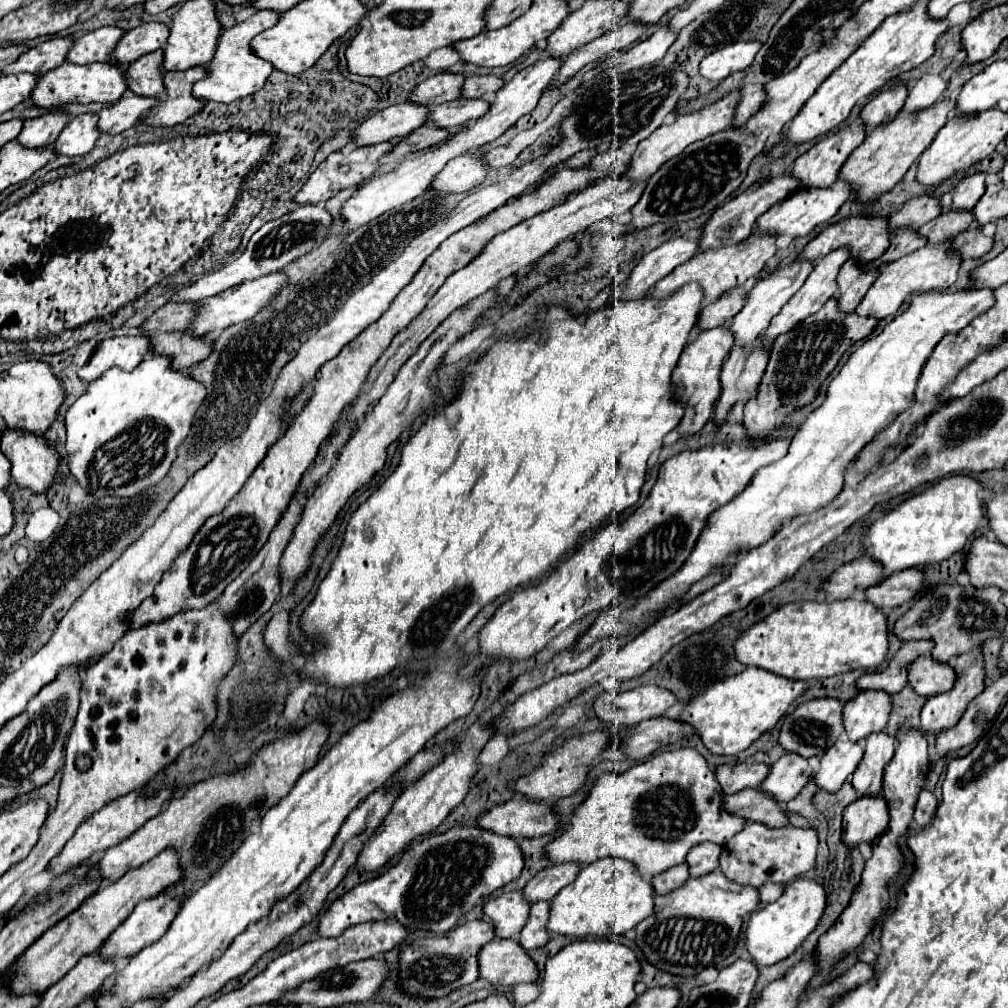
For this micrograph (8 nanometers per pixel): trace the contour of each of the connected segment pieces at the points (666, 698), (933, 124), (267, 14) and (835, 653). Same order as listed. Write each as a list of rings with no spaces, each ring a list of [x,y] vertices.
[[[643,685],[619,693],[615,699],[611,693],[599,693],[593,703],[593,713],[605,723],[633,727],[639,721],[661,717],[675,701],[677,699],[673,699],[669,691],[655,685]]]
[[[943,99],[943,101],[937,101],[921,111],[901,109],[893,121],[881,123],[867,133],[865,141],[845,161],[845,167],[841,169],[839,177],[847,179],[851,185],[859,185],[855,189],[855,193],[861,203],[867,205],[867,203],[875,201],[877,195],[893,189],[903,179],[907,169],[931,145],[937,131],[949,121],[951,113],[955,111],[955,105],[957,103],[953,99]]]
[[[257,11],[247,21],[237,23],[231,29],[221,31],[219,41],[217,41],[217,49],[215,49],[215,55],[205,65],[207,75],[193,85],[193,97],[197,97],[199,101],[231,103],[235,99],[243,99],[247,95],[257,93],[263,87],[263,83],[267,81],[267,77],[271,75],[273,65],[271,63],[265,63],[263,59],[257,59],[257,55],[253,55],[249,51],[249,41],[255,35],[259,35],[261,31],[273,27],[277,23],[277,17],[279,17],[279,13],[275,13],[275,11]]]
[[[865,601],[789,603],[745,629],[733,643],[735,659],[775,675],[805,681],[827,679],[853,669],[879,667],[887,655],[887,617]]]

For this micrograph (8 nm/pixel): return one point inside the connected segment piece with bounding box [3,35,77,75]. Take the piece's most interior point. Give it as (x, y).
(38, 60)

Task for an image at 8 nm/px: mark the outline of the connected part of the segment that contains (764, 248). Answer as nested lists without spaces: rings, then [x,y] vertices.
[[[749,235],[747,239],[743,239],[737,245],[731,247],[719,247],[719,249],[709,249],[705,253],[695,255],[693,259],[689,259],[687,263],[679,265],[677,269],[673,269],[673,273],[669,273],[667,277],[663,277],[653,293],[649,293],[649,297],[669,297],[671,293],[675,293],[681,285],[689,283],[689,281],[697,281],[701,283],[701,287],[705,287],[705,297],[703,297],[703,305],[713,303],[715,299],[719,299],[725,291],[733,289],[735,285],[745,285],[749,281],[753,281],[759,271],[765,267],[765,263],[775,255],[775,235]]]

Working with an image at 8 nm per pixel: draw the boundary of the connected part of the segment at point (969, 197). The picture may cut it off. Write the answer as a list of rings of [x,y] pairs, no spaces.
[[[971,173],[959,179],[943,197],[943,211],[949,211],[949,207],[965,207],[973,209],[977,199],[985,193],[985,177],[987,173]]]

